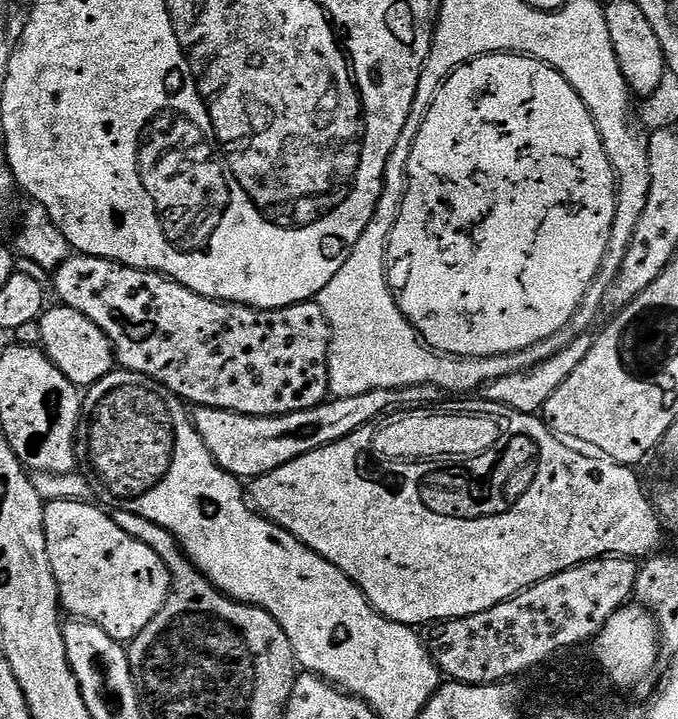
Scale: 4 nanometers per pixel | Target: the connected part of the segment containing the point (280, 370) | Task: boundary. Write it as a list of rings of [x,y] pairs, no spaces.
[[[83,254],[69,255],[68,261],[56,269],[54,284],[55,280],[56,292],[60,295],[59,303],[65,308],[73,308],[86,314],[86,318],[90,318],[90,322],[94,322],[94,326],[98,326],[104,331],[106,338],[110,338],[112,349],[116,352],[116,359],[121,369],[146,374],[150,378],[154,378],[159,384],[166,386],[166,390],[170,390],[189,405],[202,408],[214,406],[218,410],[230,410],[247,416],[285,416],[302,410],[310,410],[329,399],[328,351],[332,341],[332,327],[330,322],[326,322],[326,314],[322,314],[322,306],[316,300],[304,300],[301,304],[286,306],[278,310],[248,308],[245,304],[231,304],[225,300],[211,300],[202,294],[194,294],[194,290],[190,290],[178,283],[177,280],[162,276],[158,272],[147,272],[141,268],[131,268],[125,264],[119,264],[113,260],[103,260],[97,256]]]

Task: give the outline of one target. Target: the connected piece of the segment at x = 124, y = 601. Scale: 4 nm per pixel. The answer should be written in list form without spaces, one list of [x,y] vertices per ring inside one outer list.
[[[47,501],[44,506],[46,550],[50,550],[50,566],[58,582],[63,611],[102,626],[110,638],[131,642],[150,626],[154,614],[162,610],[170,577],[159,551],[135,540],[107,514],[103,507],[92,502]]]

